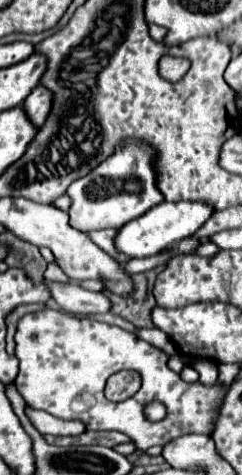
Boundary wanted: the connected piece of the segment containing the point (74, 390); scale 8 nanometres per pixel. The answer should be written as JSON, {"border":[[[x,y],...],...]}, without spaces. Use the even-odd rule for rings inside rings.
{"border":[[[42,309],[20,319],[16,357],[20,361],[16,389],[26,405],[44,409],[60,419],[78,419],[92,431],[122,431],[142,451],[152,445],[166,445],[184,433],[210,435],[216,421],[214,411],[220,409],[226,395],[226,389],[218,383],[204,387],[182,381],[178,373],[170,371],[168,355],[136,337],[136,333],[56,309]],[[132,369],[142,375],[140,391],[120,403],[108,401],[104,397],[107,379],[118,371]],[[152,401],[160,401],[166,407],[166,417],[158,423],[150,421],[144,413]]]}

